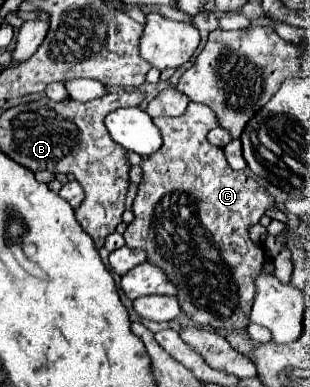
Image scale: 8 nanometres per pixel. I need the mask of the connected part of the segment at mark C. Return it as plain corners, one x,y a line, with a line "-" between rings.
190,102
186,114
178,118
156,118
154,124
162,130
164,144
142,162
144,180
138,186
138,196
132,206
136,218
124,232
126,246
146,250
148,262
164,270
178,288
182,312
196,324
216,330
246,328
254,300
254,274
264,264
264,250
250,240
248,228
258,224
268,208
274,208
274,196
242,170
232,170
224,150
206,140
206,134
218,126
214,122
214,112
208,110
208,106

